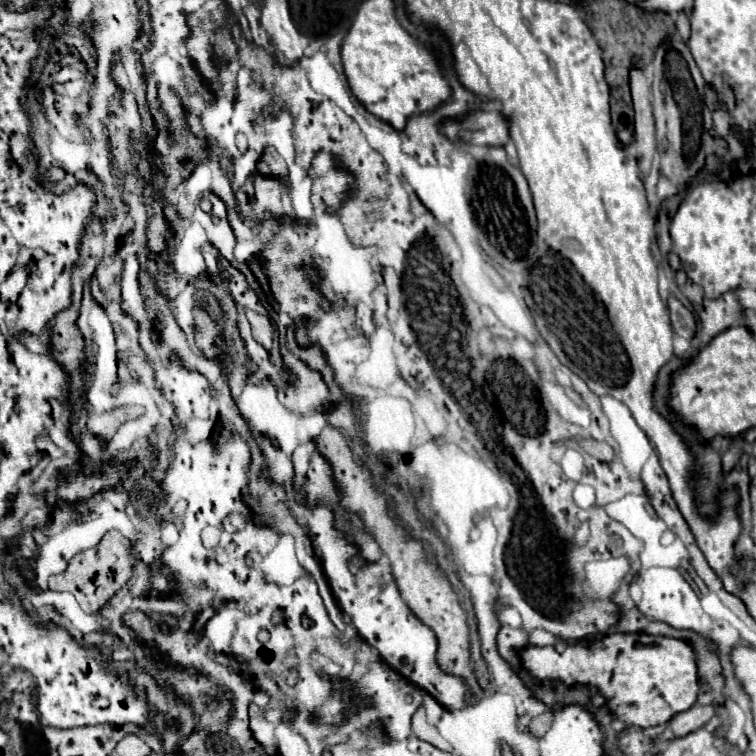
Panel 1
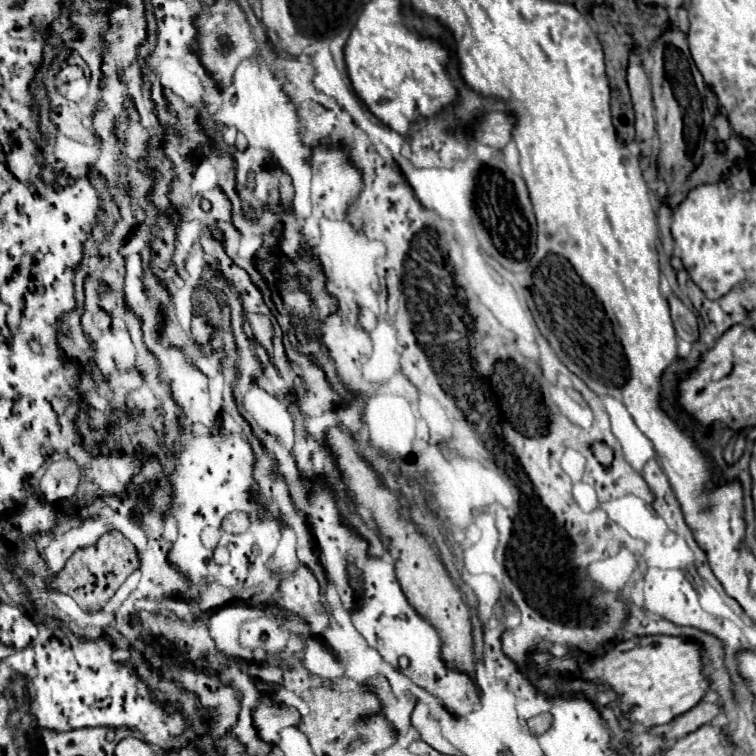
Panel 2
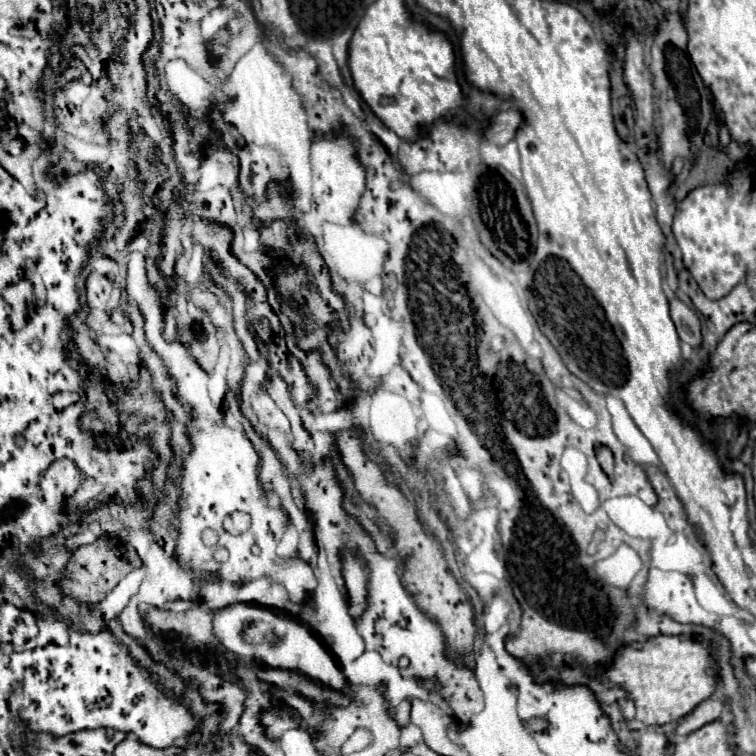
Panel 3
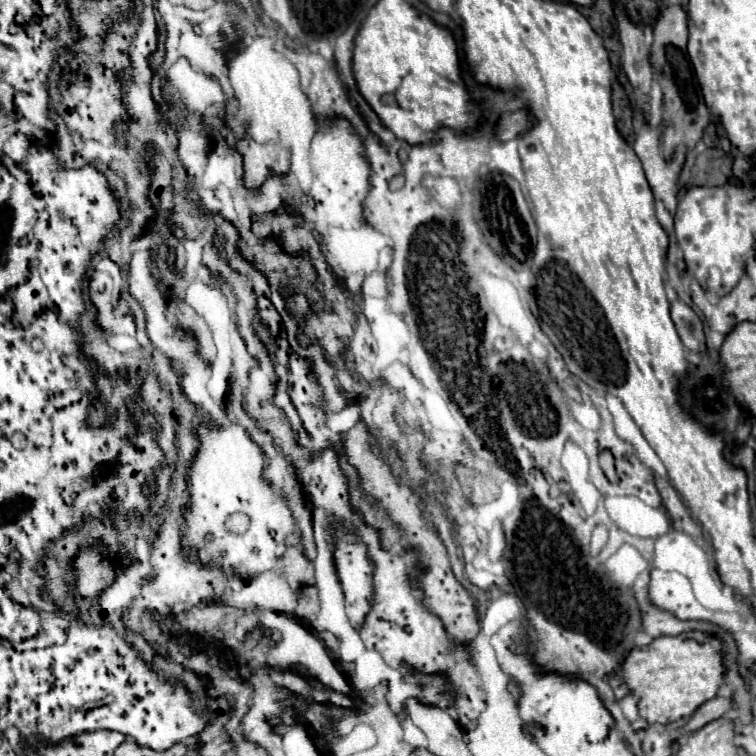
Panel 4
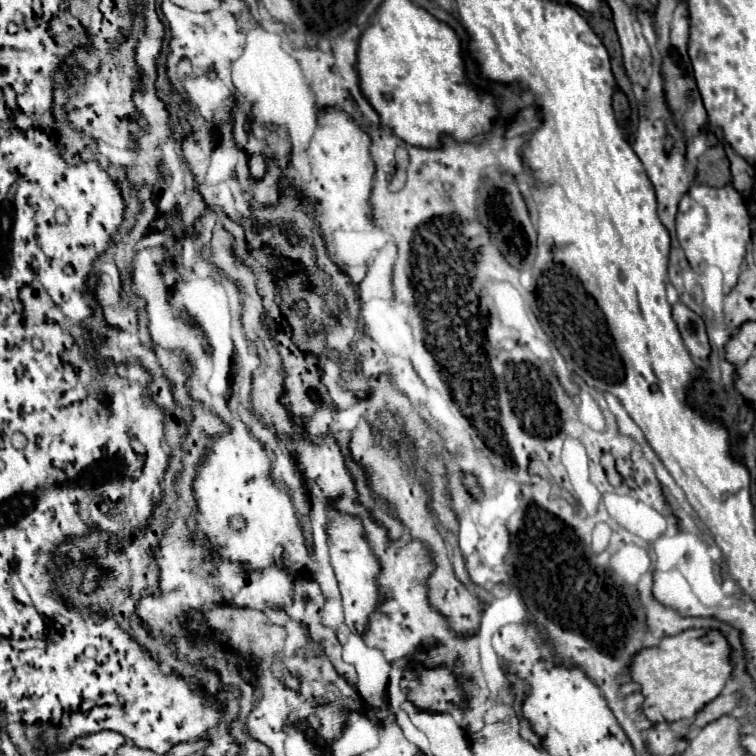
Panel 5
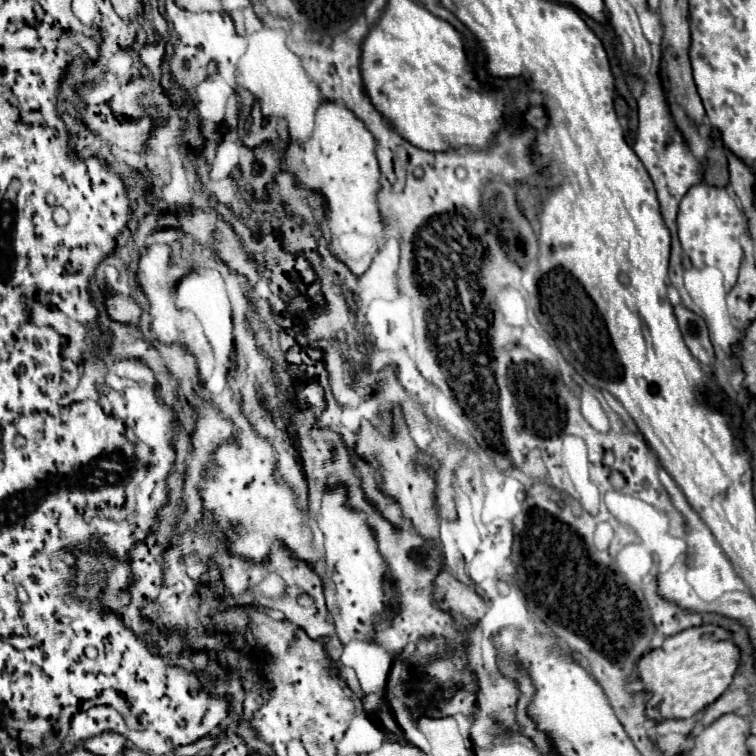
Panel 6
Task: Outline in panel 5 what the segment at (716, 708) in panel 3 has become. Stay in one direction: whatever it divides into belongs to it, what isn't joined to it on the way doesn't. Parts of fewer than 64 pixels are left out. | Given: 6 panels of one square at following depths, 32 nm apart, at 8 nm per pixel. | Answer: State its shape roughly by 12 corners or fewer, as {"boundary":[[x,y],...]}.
{"boundary":[[686,630],[636,652],[650,722],[698,730],[738,706],[720,632]]}

